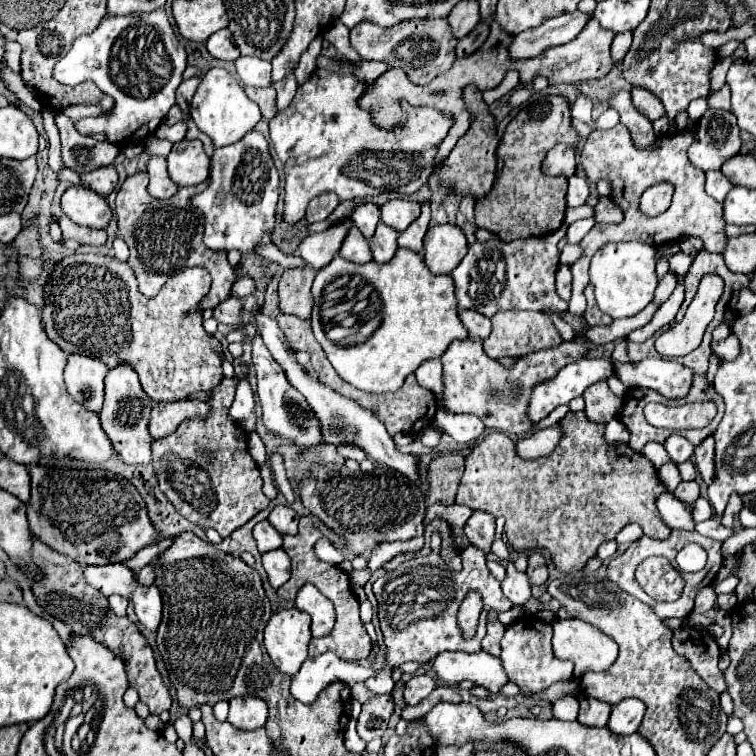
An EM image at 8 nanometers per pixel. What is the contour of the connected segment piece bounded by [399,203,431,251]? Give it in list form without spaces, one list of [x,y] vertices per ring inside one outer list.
[[[429,203],[421,205],[421,217],[409,225],[405,233],[399,235],[399,247],[407,247],[411,251],[423,251],[423,237],[429,229]]]

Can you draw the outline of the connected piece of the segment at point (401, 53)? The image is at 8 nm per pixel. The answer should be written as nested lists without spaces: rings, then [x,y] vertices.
[[[447,17],[443,19],[409,19],[393,27],[379,27],[371,21],[361,21],[351,29],[353,49],[367,61],[385,61],[389,67],[401,67],[413,83],[429,83],[445,73],[455,57],[457,39],[453,37]]]

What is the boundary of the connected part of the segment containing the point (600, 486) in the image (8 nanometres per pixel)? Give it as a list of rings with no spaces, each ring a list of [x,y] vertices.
[[[581,411],[581,413],[567,413],[567,415],[561,419],[559,425],[561,425],[561,431],[563,431],[561,441],[557,443],[557,447],[553,449],[551,455],[539,457],[539,459],[521,459],[521,457],[517,455],[515,441],[513,441],[511,437],[507,437],[505,433],[499,433],[499,431],[489,433],[489,435],[467,455],[467,459],[465,459],[465,473],[463,473],[463,479],[461,479],[461,483],[459,483],[457,503],[459,503],[459,505],[467,505],[467,507],[471,507],[473,511],[491,513],[493,517],[505,517],[505,535],[507,535],[507,539],[509,539],[509,545],[511,545],[515,551],[529,551],[529,549],[535,549],[535,547],[547,549],[547,551],[551,553],[555,565],[557,565],[563,573],[577,573],[577,571],[581,571],[581,569],[585,567],[585,563],[587,563],[591,557],[597,555],[597,547],[599,547],[601,543],[609,541],[609,539],[615,539],[615,535],[617,535],[625,525],[629,525],[629,523],[641,525],[643,531],[645,531],[645,535],[649,535],[649,537],[653,537],[653,539],[665,539],[665,537],[669,537],[671,527],[661,521],[659,511],[657,511],[657,505],[655,505],[657,497],[659,497],[661,493],[665,493],[667,487],[665,487],[663,481],[659,479],[657,469],[653,467],[653,463],[649,463],[647,457],[643,457],[641,453],[633,451],[629,445],[623,445],[623,443],[619,443],[619,445],[609,445],[609,443],[605,441],[605,437],[603,437],[603,433],[605,433],[605,423],[593,423],[593,421],[589,421],[583,411]]]

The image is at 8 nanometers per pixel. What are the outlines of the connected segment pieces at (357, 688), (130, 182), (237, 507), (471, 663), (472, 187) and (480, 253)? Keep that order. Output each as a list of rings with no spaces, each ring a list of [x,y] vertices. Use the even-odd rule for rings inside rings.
[[[355,683],[351,687],[353,699],[357,699],[363,709],[357,719],[357,733],[363,741],[371,741],[375,737],[383,737],[387,729],[387,721],[393,711],[393,697],[391,695],[377,695],[371,693],[365,683]]]
[[[139,171],[131,177],[125,179],[117,193],[117,219],[119,219],[119,237],[123,237],[131,249],[129,265],[135,269],[135,277],[139,281],[139,291],[145,297],[153,297],[163,283],[167,281],[169,275],[181,271],[183,267],[195,267],[201,265],[205,267],[211,277],[213,285],[211,291],[205,295],[201,307],[203,309],[213,309],[221,301],[229,299],[231,287],[235,283],[235,269],[227,261],[225,251],[213,251],[205,247],[203,243],[203,215],[199,213],[197,207],[193,207],[191,197],[201,193],[205,187],[209,187],[209,179],[203,181],[197,187],[189,187],[189,195],[175,195],[173,203],[169,201],[167,207],[169,211],[153,211],[159,207],[165,207],[165,203],[157,201],[147,193],[147,171]]]
[[[237,375],[231,379],[225,377],[207,397],[207,403],[211,409],[209,409],[209,415],[205,419],[187,419],[171,435],[153,441],[153,461],[151,461],[151,465],[157,471],[159,487],[169,497],[169,501],[175,505],[175,509],[185,519],[195,523],[197,527],[215,529],[223,539],[229,537],[235,529],[243,527],[259,511],[267,509],[271,503],[269,497],[265,497],[265,493],[263,493],[263,481],[261,481],[259,465],[253,461],[253,457],[247,451],[245,431],[229,417],[229,407],[233,403],[237,383],[239,383]],[[201,447],[207,447],[213,453],[211,463],[207,463],[201,455],[197,455],[197,449],[201,449]]]
[[[444,651],[433,659],[433,669],[439,679],[449,685],[459,685],[463,679],[473,681],[475,685],[487,687],[491,693],[499,693],[501,679],[505,679],[505,671],[501,659],[493,657],[485,651],[479,653],[463,653],[463,651]]]
[[[477,85],[465,87],[465,103],[469,105],[469,109],[473,109],[473,113],[477,113],[477,117],[473,119],[469,133],[465,133],[465,137],[461,137],[461,141],[457,141],[455,149],[445,159],[445,165],[441,165],[439,169],[441,169],[443,181],[453,185],[457,193],[483,197],[483,193],[489,193],[489,189],[493,185],[493,175],[495,175],[495,149],[497,149],[495,123],[493,123],[493,115],[489,113]]]
[[[563,223],[561,229],[545,237],[515,239],[509,243],[501,239],[473,243],[465,259],[451,273],[459,309],[473,309],[485,317],[493,317],[497,311],[507,309],[547,311],[563,317],[567,313],[567,301],[555,293],[555,271],[559,267],[557,245],[565,233],[567,225]]]

